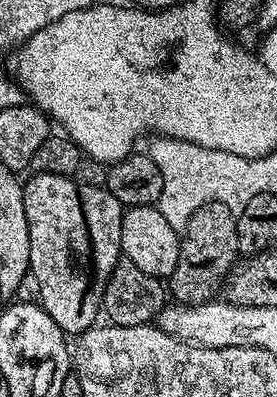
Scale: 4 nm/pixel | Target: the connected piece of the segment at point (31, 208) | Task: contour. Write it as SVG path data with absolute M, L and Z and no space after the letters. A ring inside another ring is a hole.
M38 172L23 184L23 206L29 235L29 272L37 283L39 303L67 334L94 327L102 315L103 294L111 270L122 259L123 206L105 187L77 183L76 179Z

